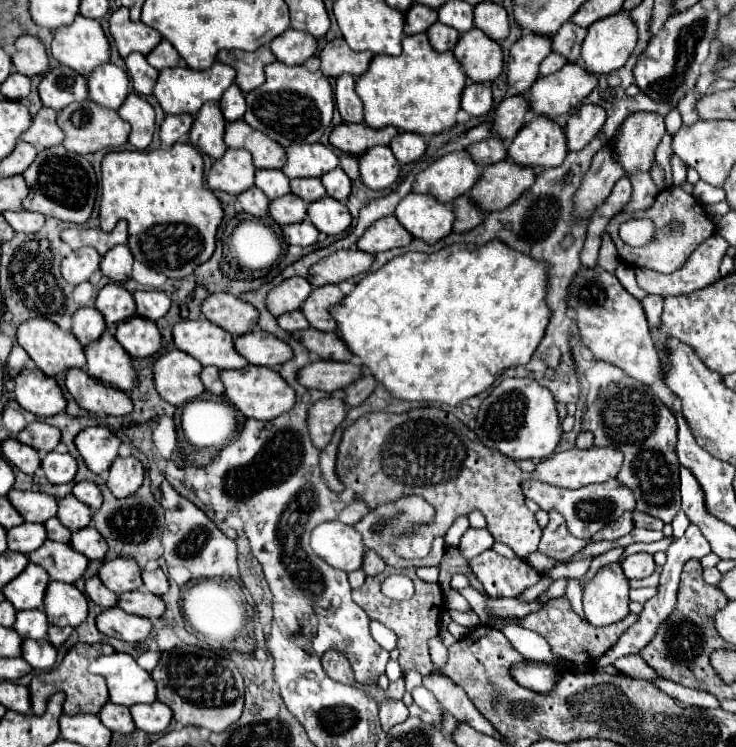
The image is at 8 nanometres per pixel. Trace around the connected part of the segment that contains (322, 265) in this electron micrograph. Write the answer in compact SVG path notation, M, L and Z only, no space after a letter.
M348 249L348 251L336 251L330 257L318 261L310 267L308 281L314 287L322 287L328 283L340 283L346 281L358 273L364 273L374 263L374 255L360 251L360 249Z

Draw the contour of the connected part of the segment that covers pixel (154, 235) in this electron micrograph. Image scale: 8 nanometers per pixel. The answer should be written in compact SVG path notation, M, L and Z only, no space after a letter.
M174 143L172 147L168 149L156 149L156 151L110 151L106 153L104 161L102 161L102 201L100 201L100 229L102 231L112 231L116 227L116 223L120 219L126 219L128 221L128 247L134 255L136 261L144 263L146 267L158 271L158 273L164 273L166 277L170 279L182 279L186 275L190 275L198 265L206 263L212 253L214 253L214 247L216 247L216 229L218 225L222 223L224 219L224 209L220 205L220 201L216 199L216 195L204 187L204 161L202 161L202 155L192 147L192 145L186 145L186 143Z

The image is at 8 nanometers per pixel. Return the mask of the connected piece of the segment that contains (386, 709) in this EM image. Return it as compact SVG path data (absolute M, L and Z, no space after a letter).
M390 699L382 701L382 705L380 705L380 723L382 723L384 731L398 725L406 717L408 717L408 707L404 705L404 701L390 701Z

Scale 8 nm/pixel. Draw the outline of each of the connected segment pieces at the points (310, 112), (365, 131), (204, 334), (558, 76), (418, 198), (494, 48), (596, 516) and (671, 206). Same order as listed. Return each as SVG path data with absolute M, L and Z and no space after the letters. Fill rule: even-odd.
M276 61L266 67L266 83L246 93L246 103L248 111L244 121L286 149L294 143L320 141L332 121L334 91L320 71L312 73L304 65L290 67Z
M340 123L338 127L334 127L334 131L330 135L330 143L344 153L362 155L376 145L388 145L388 141L392 141L392 137L396 137L396 133L398 133L396 127L370 129L364 123L358 123L358 125Z
M204 317L180 321L172 333L176 347L196 357L202 365L214 365L218 369L244 369L244 365L248 365L248 361L236 353L234 337Z
M566 63L564 69L540 77L532 85L530 107L540 115L558 117L582 103L582 99L596 87L596 81L598 77L584 73L582 65Z
M406 195L394 215L404 229L428 243L436 243L452 233L452 207L436 201L432 195Z
M476 27L460 35L454 55L460 61L464 73L474 83L492 83L504 69L504 55L500 45Z
M618 479L586 485L580 489L560 489L560 487L552 487L548 483L542 483L542 481L524 481L522 489L528 499L532 499L540 505L540 509L544 509L544 511L556 509L558 513L562 513L562 517L566 519L568 531L578 539L590 539L606 523L618 519L624 511L630 511L636 505L632 491L626 485L620 485Z
M666 187L658 193L656 201L644 209L644 211L634 211L634 213L620 213L616 215L608 227L606 227L608 235L614 239L616 247L618 247L618 255L622 261L626 261L630 267L648 267L652 271L658 271L658 273L674 273L678 271L686 259L692 255L692 251L696 249L698 243L702 243L704 239L708 239L710 235L716 233L716 225L712 223L712 219L706 215L702 203L692 197L690 193L686 193L684 189L680 187ZM634 217L648 217L656 223L656 243L650 243L646 247L630 247L630 245L624 245L624 241L618 237L618 225L624 221L624 219L634 219ZM668 225L678 225L678 229L668 229Z

